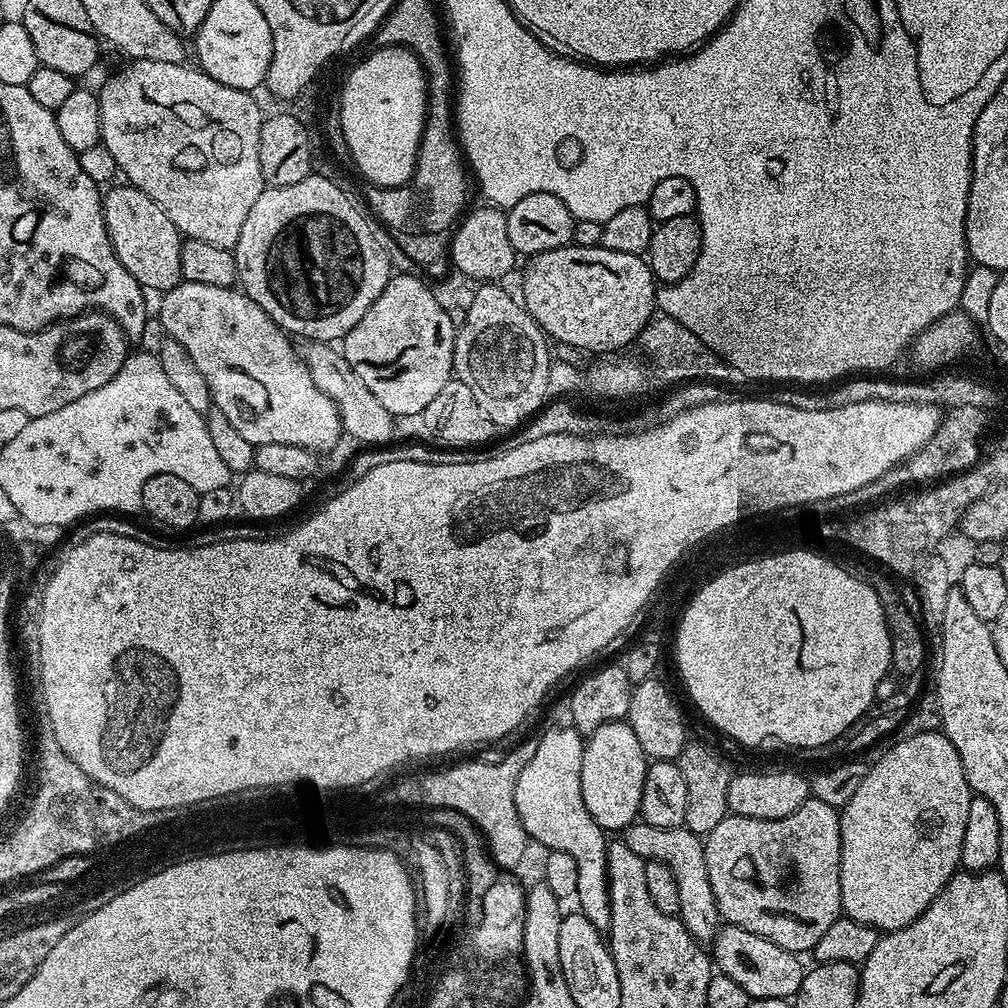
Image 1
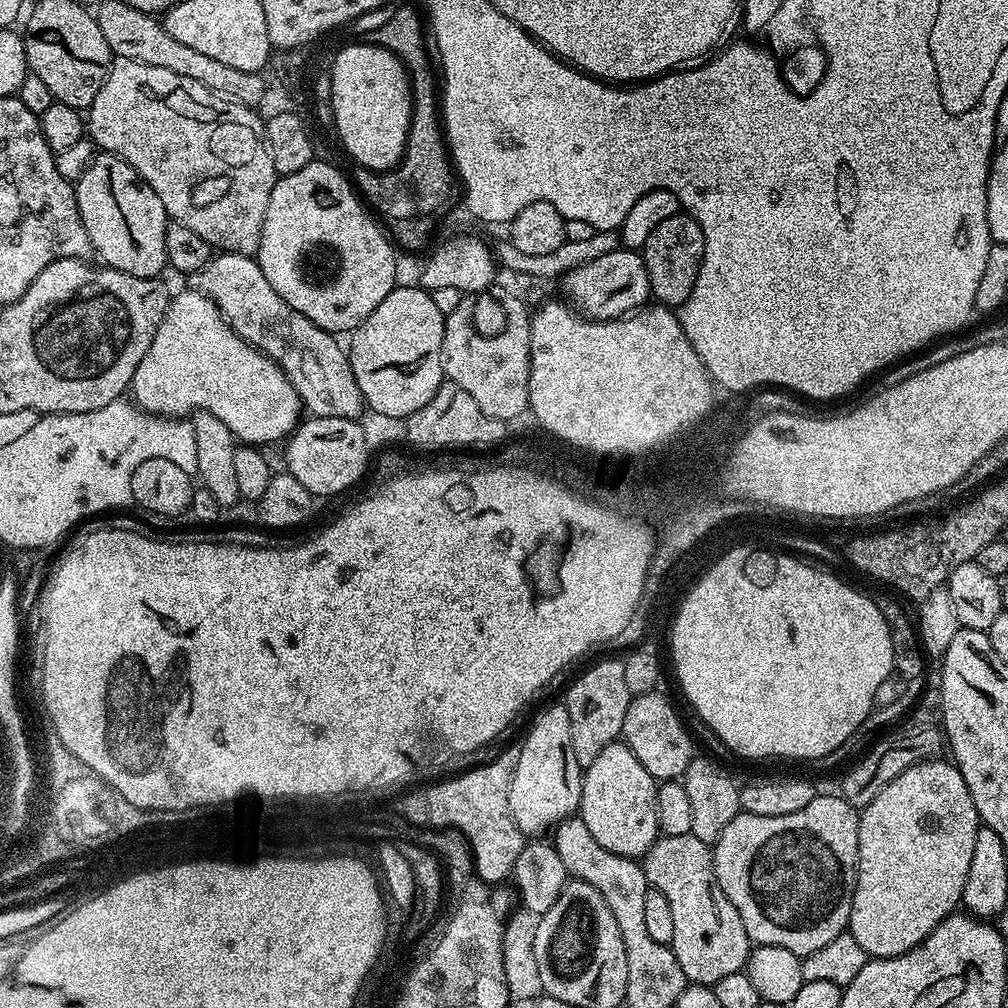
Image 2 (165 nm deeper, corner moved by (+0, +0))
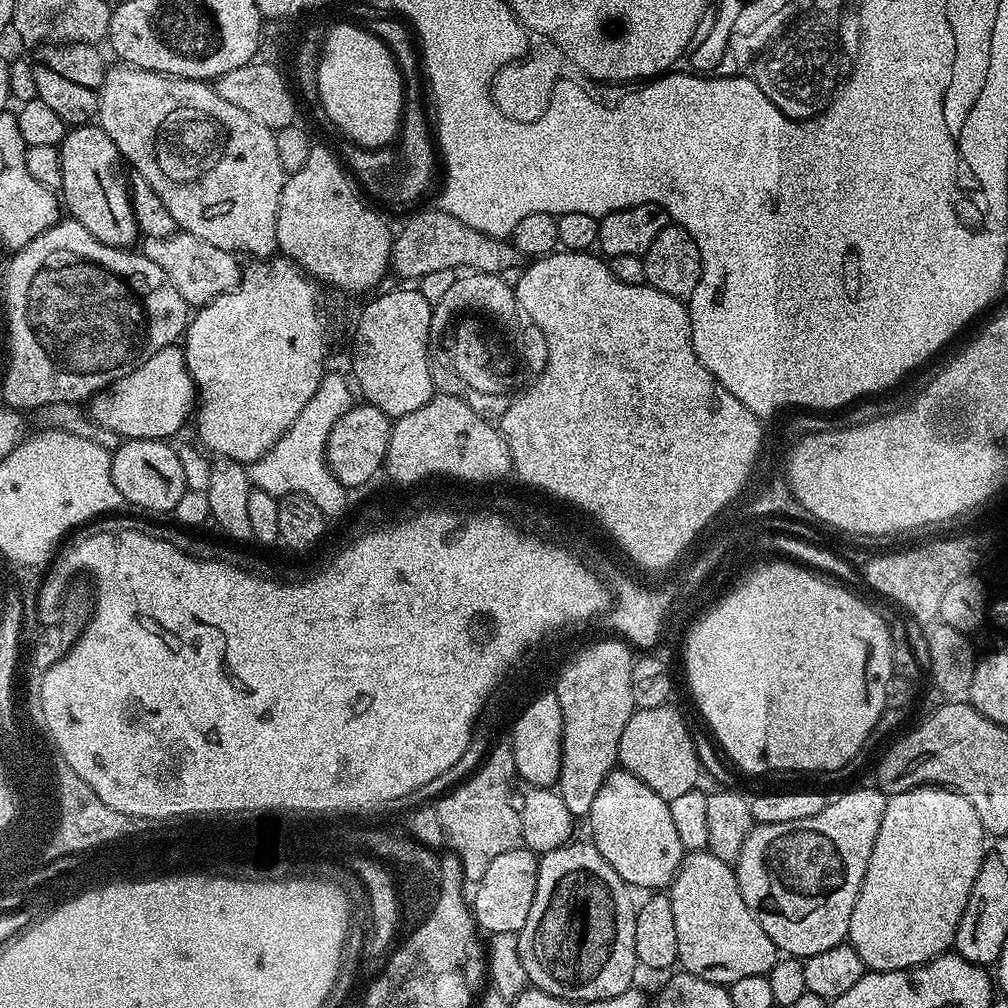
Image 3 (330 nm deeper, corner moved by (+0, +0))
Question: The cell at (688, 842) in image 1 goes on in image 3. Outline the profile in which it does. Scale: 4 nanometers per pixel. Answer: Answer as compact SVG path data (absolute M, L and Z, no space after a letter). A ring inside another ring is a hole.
M689 852L672 878L666 895L674 906L674 926L678 933L679 967L706 982L730 985L753 974L767 976L778 959L775 942L750 914L750 906L738 890L736 870L713 852Z

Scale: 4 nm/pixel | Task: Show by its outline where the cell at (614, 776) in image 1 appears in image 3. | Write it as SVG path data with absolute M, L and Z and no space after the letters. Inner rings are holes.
M623 770L612 771L602 782L602 790L594 798L594 806L588 811L586 823L592 827L591 843L614 866L614 870L622 877L625 884L636 888L652 888L648 890L664 890L672 883L680 863L684 861L685 850L678 838L678 830L674 830L674 822L670 818L668 801L654 794L646 782L634 778L634 774Z

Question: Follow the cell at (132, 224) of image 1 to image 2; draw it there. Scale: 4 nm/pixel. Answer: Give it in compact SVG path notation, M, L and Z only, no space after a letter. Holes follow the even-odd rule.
M98 154L86 166L82 178L74 181L78 214L82 218L82 226L86 226L86 234L90 234L92 251L101 256L107 267L118 270L122 274L134 274L134 278L151 280L161 275L160 271L168 268L166 258L166 230L170 217L162 206L162 198L150 190L150 186L120 156Z

